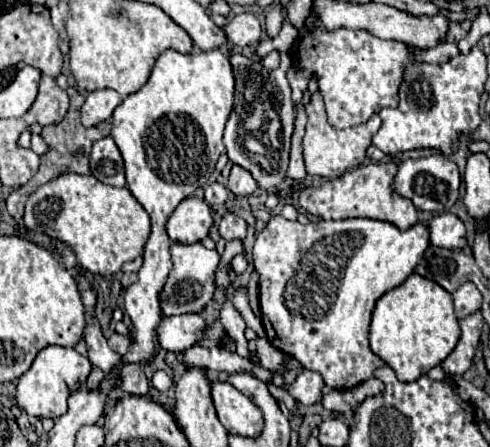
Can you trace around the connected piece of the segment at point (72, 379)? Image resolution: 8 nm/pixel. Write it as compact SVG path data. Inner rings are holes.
M45 347L43 351L37 353L33 365L29 367L29 371L25 375L21 375L19 383L17 383L17 403L19 407L23 407L29 415L35 417L51 417L57 419L67 411L67 399L73 391L77 391L85 381L87 375L91 373L91 361L77 353L75 349L67 349L67 347Z

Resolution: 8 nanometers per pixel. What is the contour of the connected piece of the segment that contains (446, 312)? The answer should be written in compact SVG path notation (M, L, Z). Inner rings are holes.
M413 273L403 285L387 291L375 305L371 321L371 349L403 383L417 381L455 349L461 337L451 295L437 283Z

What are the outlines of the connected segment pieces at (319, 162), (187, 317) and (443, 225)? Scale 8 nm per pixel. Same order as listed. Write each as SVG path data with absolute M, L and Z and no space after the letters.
M319 93L311 95L311 101L307 103L305 111L307 111L307 131L305 131L305 137L303 137L303 157L305 157L305 169L307 169L309 175L333 179L337 175L343 175L349 169L357 169L365 161L367 147L371 145L373 135L381 127L379 115L373 115L373 119L369 119L367 123L361 123L357 127L337 131L337 129L329 127L329 123L327 123L323 99L321 99Z
M185 313L179 317L163 317L157 327L159 345L165 351L183 353L193 347L205 333L205 321L199 313Z
M441 213L427 221L431 233L431 245L445 249L463 249L467 245L465 225L453 213Z

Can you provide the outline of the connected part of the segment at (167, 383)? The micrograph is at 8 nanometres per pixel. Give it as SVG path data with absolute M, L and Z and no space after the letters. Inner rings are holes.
M157 371L151 379L151 385L157 389L157 391L167 391L171 385L173 385L173 379L165 373L165 371Z

